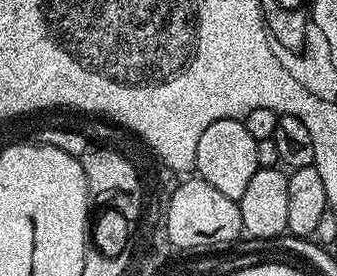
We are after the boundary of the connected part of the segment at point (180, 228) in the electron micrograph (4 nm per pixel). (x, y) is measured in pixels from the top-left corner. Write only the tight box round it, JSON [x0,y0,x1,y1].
[166,178,243,250]

